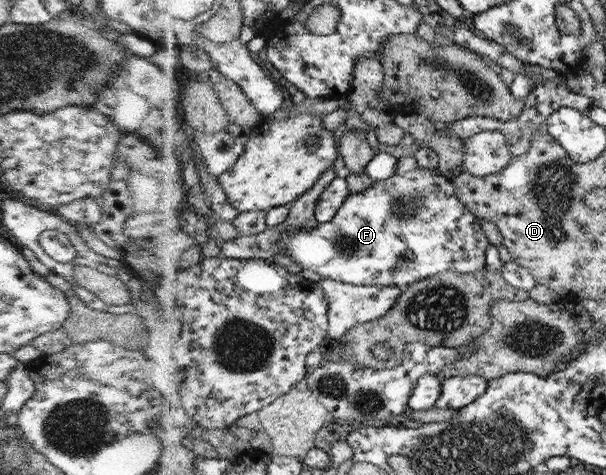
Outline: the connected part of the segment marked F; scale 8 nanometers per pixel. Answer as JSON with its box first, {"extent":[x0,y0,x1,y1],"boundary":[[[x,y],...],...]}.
{"extent":[281,154,491,287],"boundary":[[[413,154],[403,157],[398,164],[398,175],[394,175],[392,179],[376,180],[375,184],[366,191],[351,194],[343,209],[339,211],[339,214],[331,222],[319,222],[319,226],[312,231],[291,229],[291,231],[284,232],[282,234],[282,242],[285,248],[281,252],[293,257],[300,267],[312,269],[325,276],[324,279],[335,279],[336,281],[345,281],[354,285],[383,285],[384,287],[398,285],[408,287],[411,283],[437,277],[442,273],[474,274],[476,271],[482,270],[486,267],[487,247],[491,244],[480,226],[481,218],[471,212],[468,206],[462,202],[462,198],[458,195],[458,188],[452,179],[439,175],[437,171],[420,168]]]}

